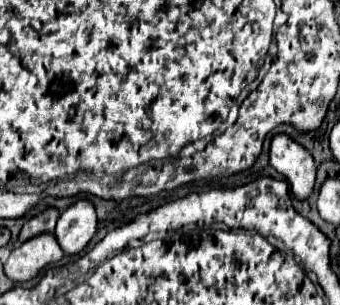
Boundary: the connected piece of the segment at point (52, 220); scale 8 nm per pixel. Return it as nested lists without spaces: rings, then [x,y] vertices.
[[[45,207],[39,215],[31,217],[31,219],[23,225],[23,229],[21,229],[21,233],[19,233],[19,243],[27,241],[27,239],[33,237],[33,235],[53,233],[57,219],[59,219],[59,209],[55,209],[55,207]]]

